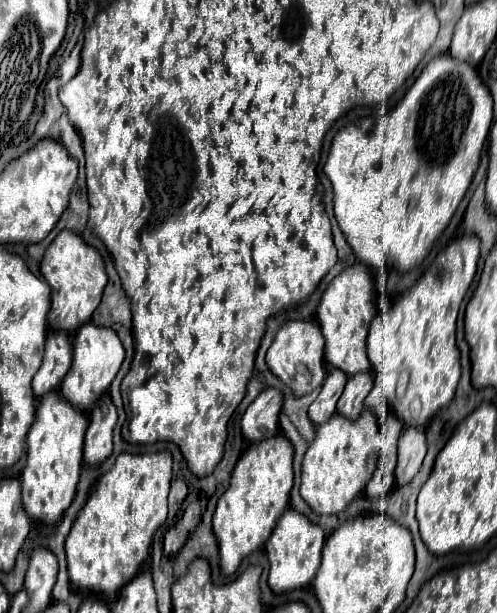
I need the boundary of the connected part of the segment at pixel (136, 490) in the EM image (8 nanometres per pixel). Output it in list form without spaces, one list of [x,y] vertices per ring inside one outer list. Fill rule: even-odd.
[[[122,452],[114,466],[98,478],[92,488],[90,498],[78,512],[72,532],[66,538],[66,554],[68,554],[68,574],[74,588],[92,590],[94,594],[112,596],[136,576],[140,564],[148,558],[152,536],[164,524],[168,508],[166,498],[170,492],[170,474],[172,474],[172,456],[168,452],[158,454],[126,454]]]

